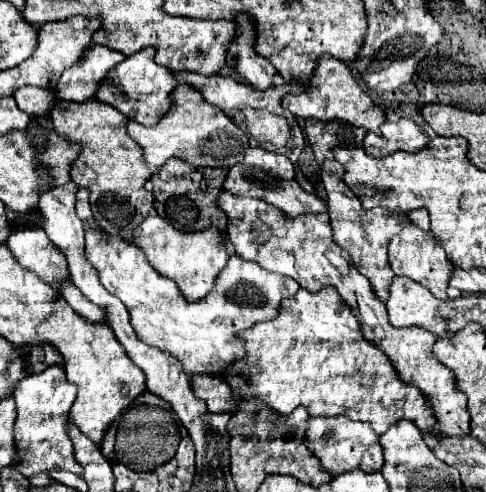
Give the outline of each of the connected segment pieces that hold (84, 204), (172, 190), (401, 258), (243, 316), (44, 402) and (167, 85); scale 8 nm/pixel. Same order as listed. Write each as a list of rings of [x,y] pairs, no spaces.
[[[79,188],[77,192],[77,216],[87,222],[91,218],[91,206],[89,206],[89,192],[87,188]]]
[[[171,158],[167,160],[167,164],[159,168],[157,174],[149,178],[151,184],[149,188],[155,196],[175,194],[179,198],[179,220],[175,220],[179,222],[179,228],[203,230],[209,226],[219,226],[219,230],[223,230],[227,224],[227,216],[223,210],[219,210],[217,196],[221,194],[225,178],[227,178],[225,168],[195,168],[191,164],[183,164],[183,160],[179,158]]]
[[[411,224],[411,228],[407,228],[407,232],[403,232],[403,236],[395,236],[395,240],[391,240],[389,260],[391,260],[391,268],[397,276],[407,276],[407,278],[431,288],[431,292],[435,296],[439,296],[443,300],[447,298],[447,286],[455,272],[455,266],[451,264],[451,260],[447,260],[447,254],[443,252],[443,248],[439,248],[437,240],[433,238],[433,232],[423,232]]]
[[[91,228],[85,230],[85,240],[87,240],[87,246],[85,246],[87,260],[99,272],[99,280],[105,286],[105,290],[109,294],[117,296],[127,306],[127,310],[131,314],[131,326],[135,328],[137,336],[145,344],[155,346],[155,348],[167,352],[169,356],[173,356],[175,360],[179,360],[183,370],[187,372],[187,376],[193,376],[193,374],[217,376],[227,366],[231,366],[235,360],[241,360],[247,352],[245,352],[245,346],[239,342],[239,332],[255,326],[257,322],[273,320],[277,316],[277,308],[281,306],[281,300],[295,296],[297,290],[301,288],[293,278],[263,270],[259,264],[247,262],[247,260],[239,258],[237,254],[233,254],[231,260],[227,262],[227,266],[223,268],[223,272],[219,274],[219,280],[215,282],[215,288],[211,290],[211,294],[201,302],[187,302],[185,296],[181,294],[181,290],[177,288],[177,284],[173,280],[167,280],[165,276],[161,276],[147,262],[143,250],[137,248],[133,242],[125,242],[121,236],[111,236],[107,232],[103,232],[103,236],[99,236],[99,232],[91,232]]]
[[[49,366],[39,374],[31,374],[23,378],[13,392],[17,404],[17,420],[15,420],[15,460],[13,466],[25,468],[25,476],[37,474],[41,470],[49,472],[53,468],[69,470],[81,474],[81,466],[73,458],[73,444],[67,436],[67,418],[71,404],[75,400],[73,384],[67,384],[65,372],[59,366]]]
[[[143,48],[141,52],[127,56],[113,72],[109,72],[107,80],[101,84],[101,90],[97,92],[97,100],[111,102],[113,108],[127,114],[129,120],[135,120],[143,126],[153,126],[163,118],[163,114],[173,104],[173,90],[177,86],[177,80],[171,70],[165,66],[159,66],[155,60],[155,48]]]

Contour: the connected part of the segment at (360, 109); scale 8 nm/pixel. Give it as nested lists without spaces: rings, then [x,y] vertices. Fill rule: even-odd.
[[[323,56],[319,60],[319,66],[315,70],[315,76],[307,82],[309,90],[295,96],[295,94],[287,94],[287,98],[283,98],[283,106],[287,110],[291,110],[297,118],[307,120],[307,118],[317,118],[317,120],[341,120],[345,124],[363,128],[367,132],[373,134],[381,134],[381,124],[387,120],[385,112],[381,106],[377,106],[371,96],[353,80],[353,74],[349,70],[349,66],[337,58],[331,56]]]

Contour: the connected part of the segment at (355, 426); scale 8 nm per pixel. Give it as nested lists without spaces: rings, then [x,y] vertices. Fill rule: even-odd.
[[[309,420],[307,428],[307,448],[319,456],[323,462],[323,468],[327,468],[331,474],[343,474],[347,470],[363,468],[365,472],[379,472],[385,464],[383,446],[379,444],[379,434],[369,424],[349,422],[349,420]]]

